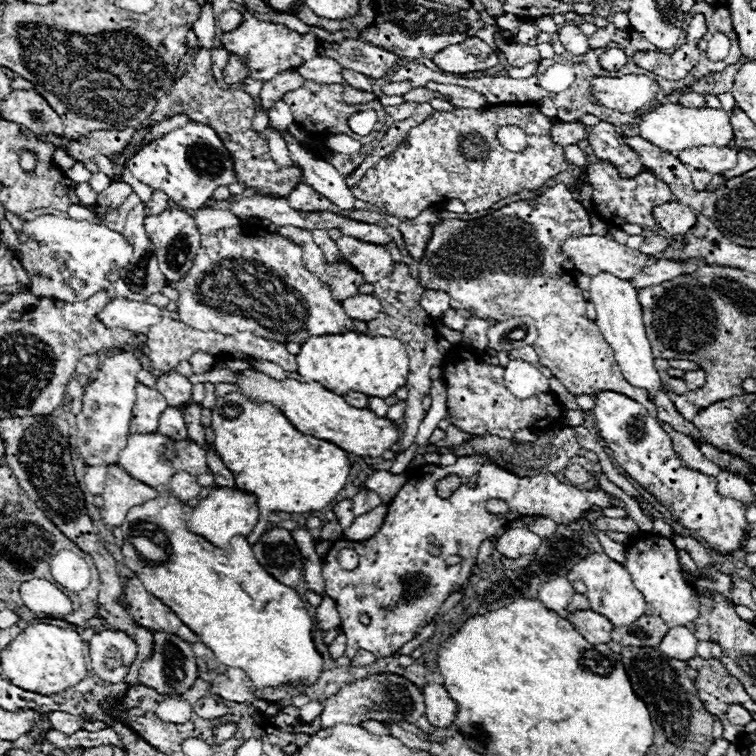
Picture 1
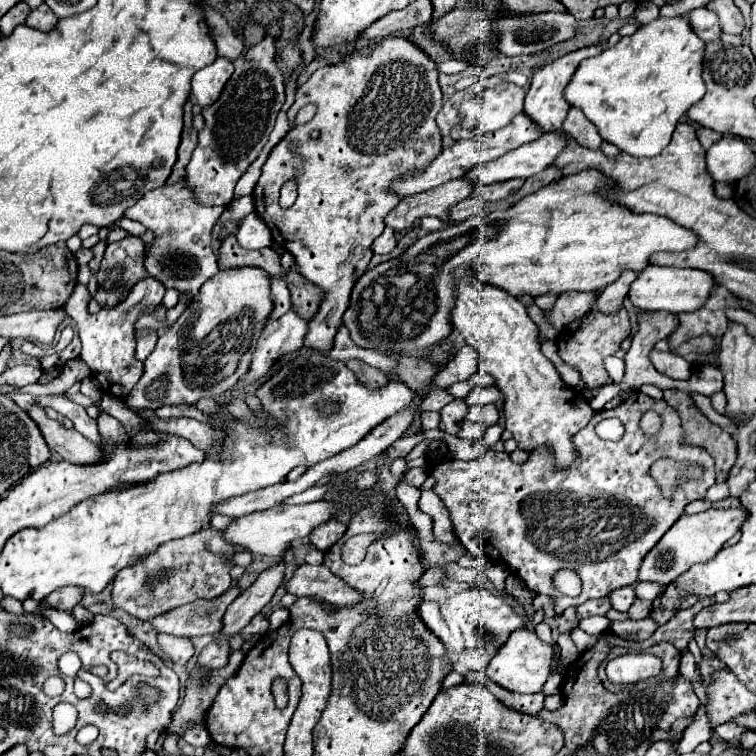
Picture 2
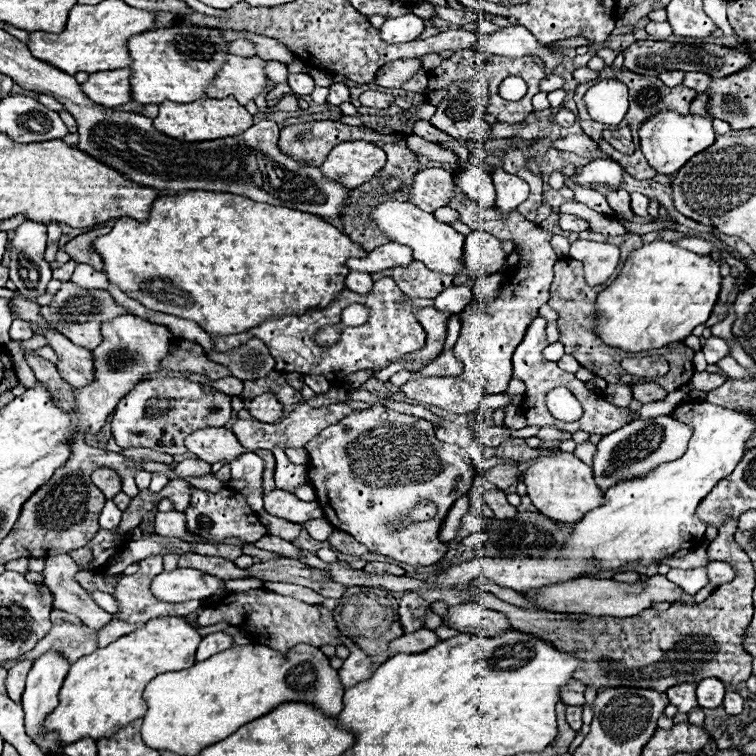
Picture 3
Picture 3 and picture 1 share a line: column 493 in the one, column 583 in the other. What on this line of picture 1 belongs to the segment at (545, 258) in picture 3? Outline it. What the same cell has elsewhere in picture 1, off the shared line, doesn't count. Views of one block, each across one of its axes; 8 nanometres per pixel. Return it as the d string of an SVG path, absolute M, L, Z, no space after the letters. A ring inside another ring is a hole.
M558 182L544 188L542 196L532 198L532 206L526 200L520 200L470 222L444 220L436 224L422 256L420 282L424 284L424 288L444 290L452 294L452 308L472 308L476 310L478 318L532 316L538 324L538 344L534 344L534 350L540 358L540 364L550 368L570 394L578 396L598 390L616 390L640 402L652 416L658 416L658 410L652 404L648 392L644 388L632 386L622 376L620 366L614 360L612 346L604 340L598 326L586 318L586 300L582 298L576 280L562 268L562 262L566 258L560 254L558 246L568 236L586 236L588 232L592 232L588 210L570 196L566 184Z

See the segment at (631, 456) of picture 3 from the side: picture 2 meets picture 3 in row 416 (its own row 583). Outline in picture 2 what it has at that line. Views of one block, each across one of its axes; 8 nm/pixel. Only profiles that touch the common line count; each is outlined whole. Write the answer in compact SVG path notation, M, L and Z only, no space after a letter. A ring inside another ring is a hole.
M742 506L740 508L710 508L700 514L682 516L680 520L674 522L670 532L666 532L662 540L644 556L638 570L638 582L646 582L646 580L656 582L664 590L668 584L676 582L694 564L710 562L718 554L718 550L724 546L724 542L742 528L746 518L748 518L748 512Z

